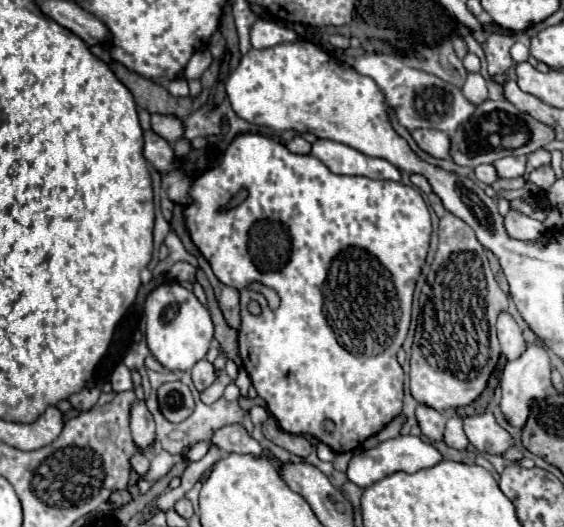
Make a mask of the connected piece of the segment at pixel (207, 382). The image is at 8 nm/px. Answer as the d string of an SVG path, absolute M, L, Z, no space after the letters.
M206 359L198 361L198 363L192 367L192 383L194 383L194 387L196 387L198 391L210 387L210 385L214 383L214 379L216 379L216 371L214 371L212 363L208 363Z

